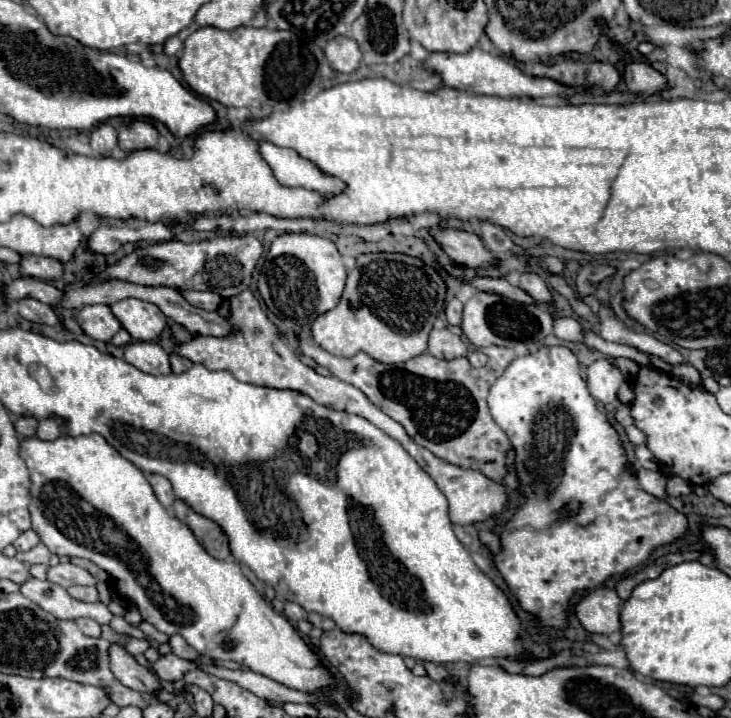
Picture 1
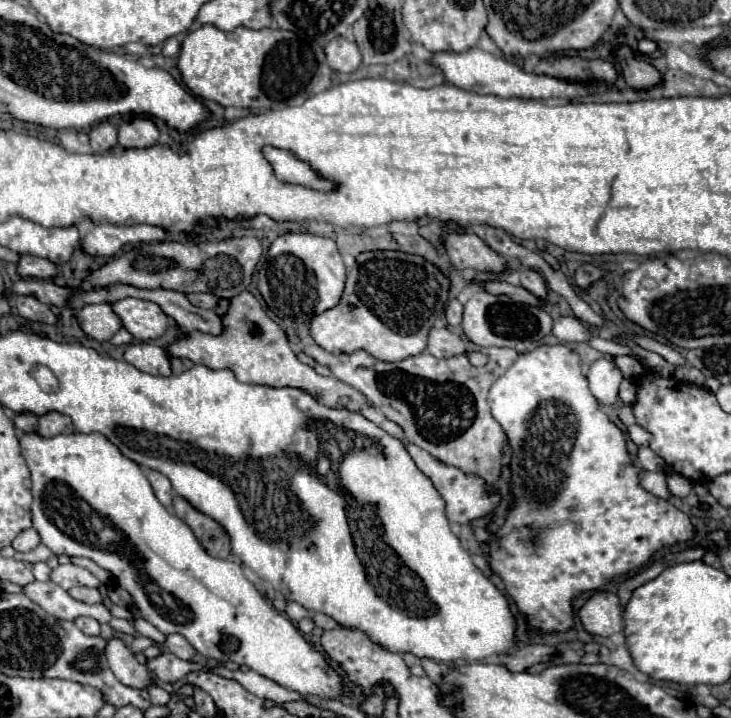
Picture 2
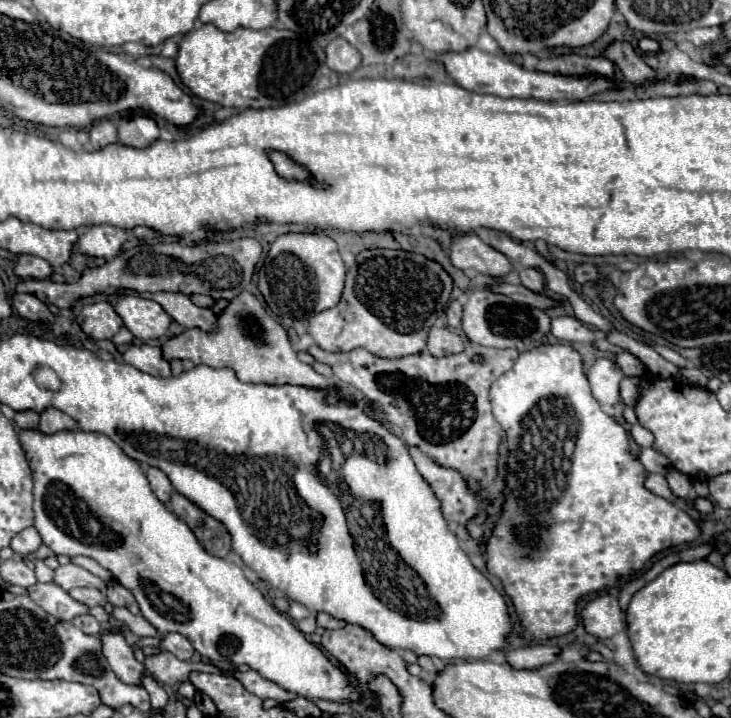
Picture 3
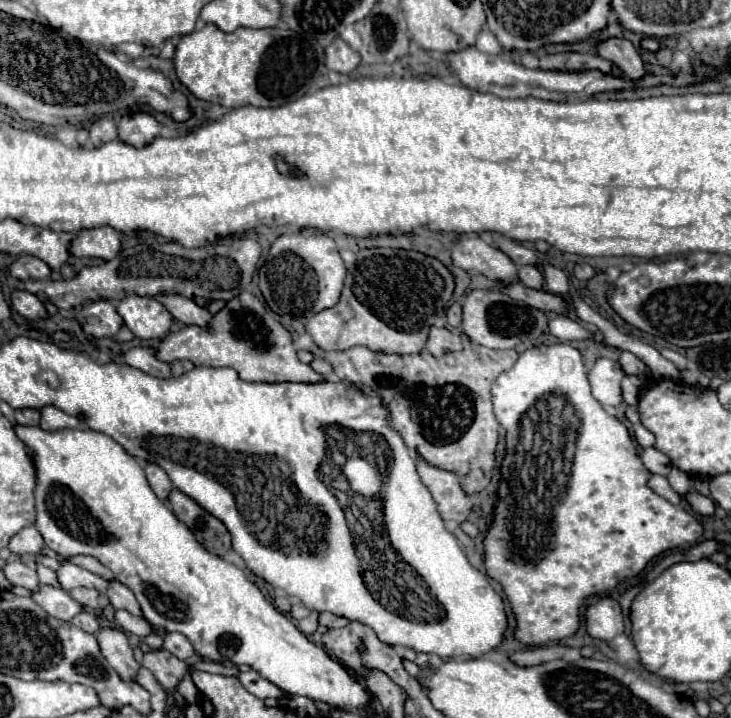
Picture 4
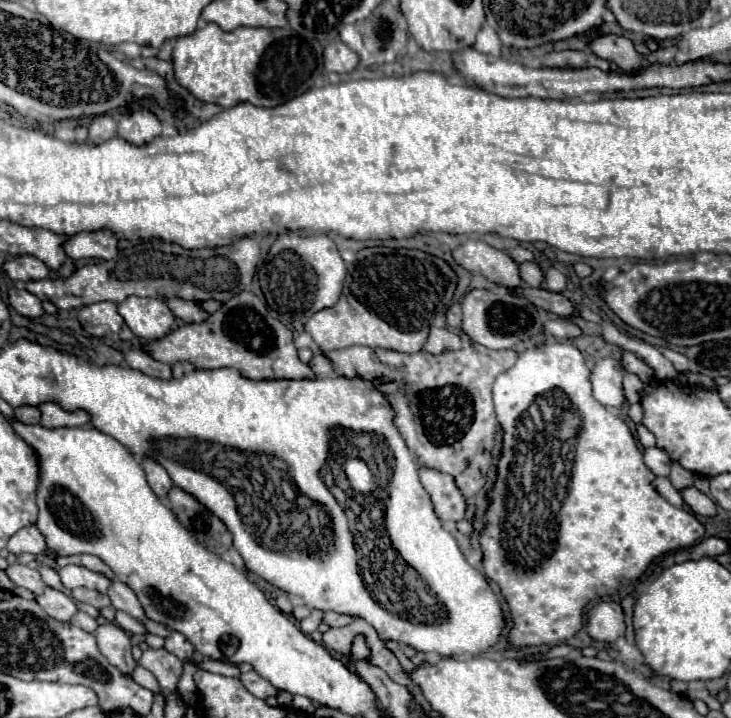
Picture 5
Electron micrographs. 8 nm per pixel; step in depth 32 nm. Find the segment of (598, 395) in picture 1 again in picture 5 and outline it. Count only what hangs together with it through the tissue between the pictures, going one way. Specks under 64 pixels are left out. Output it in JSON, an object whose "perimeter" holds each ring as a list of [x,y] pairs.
{"perimeter":[[[600,358],[596,362],[590,374],[590,382],[592,382],[594,398],[602,406],[620,408],[626,402],[624,390],[622,390],[622,376],[624,376],[624,368],[618,360]]]}

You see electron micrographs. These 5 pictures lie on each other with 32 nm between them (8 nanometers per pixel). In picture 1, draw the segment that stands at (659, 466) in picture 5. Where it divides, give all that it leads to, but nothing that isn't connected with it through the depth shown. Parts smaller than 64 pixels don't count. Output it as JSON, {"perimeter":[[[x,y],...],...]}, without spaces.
{"perimeter":[[[634,446],[634,456],[636,456],[636,460],[638,460],[638,464],[642,468],[658,470],[658,462],[656,462],[656,458],[652,456],[652,452],[646,446]]]}

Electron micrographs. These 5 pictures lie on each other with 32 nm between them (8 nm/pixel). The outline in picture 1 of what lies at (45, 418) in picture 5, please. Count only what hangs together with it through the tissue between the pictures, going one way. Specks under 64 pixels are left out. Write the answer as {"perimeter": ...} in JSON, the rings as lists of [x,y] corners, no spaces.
{"perimeter":[[[58,418],[40,420],[36,436],[40,440],[56,440],[56,438],[60,438],[62,436],[62,420],[58,420]]]}

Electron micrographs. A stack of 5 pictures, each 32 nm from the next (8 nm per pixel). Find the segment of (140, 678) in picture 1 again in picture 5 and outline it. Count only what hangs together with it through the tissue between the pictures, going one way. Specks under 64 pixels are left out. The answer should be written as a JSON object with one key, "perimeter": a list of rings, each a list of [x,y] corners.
{"perimeter":[[[100,624],[94,636],[96,636],[98,648],[104,654],[104,658],[112,666],[116,666],[120,672],[130,676],[138,664],[132,658],[132,644],[126,632],[118,628],[116,624]]]}

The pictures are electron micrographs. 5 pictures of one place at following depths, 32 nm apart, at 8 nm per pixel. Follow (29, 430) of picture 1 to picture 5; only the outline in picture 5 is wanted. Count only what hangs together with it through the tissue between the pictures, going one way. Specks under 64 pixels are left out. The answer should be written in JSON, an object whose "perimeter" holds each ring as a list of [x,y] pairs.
{"perimeter":[[[20,406],[20,408],[16,408],[14,416],[22,424],[40,424],[40,410],[32,408],[32,406]]]}

